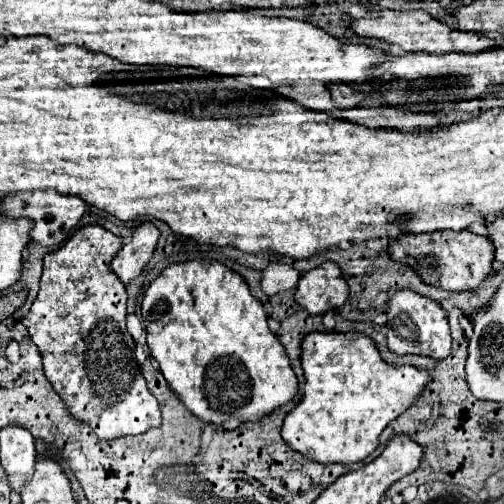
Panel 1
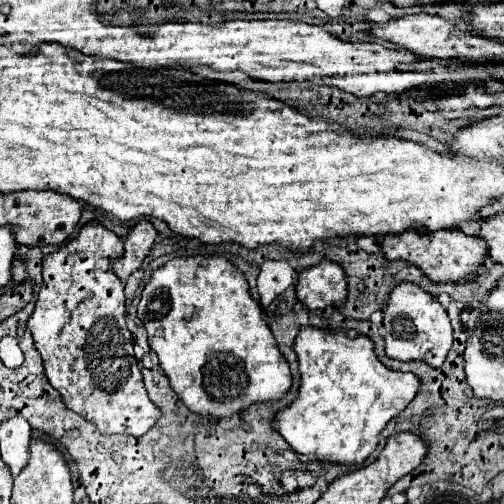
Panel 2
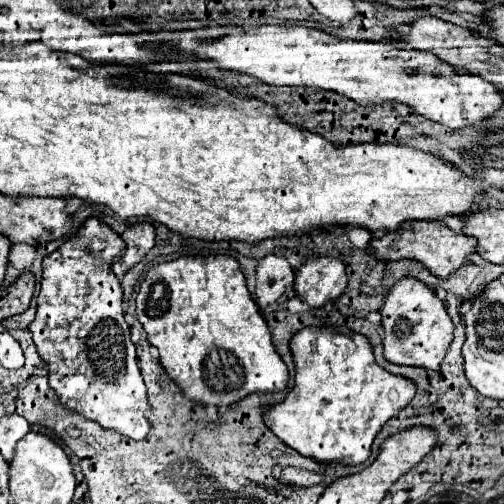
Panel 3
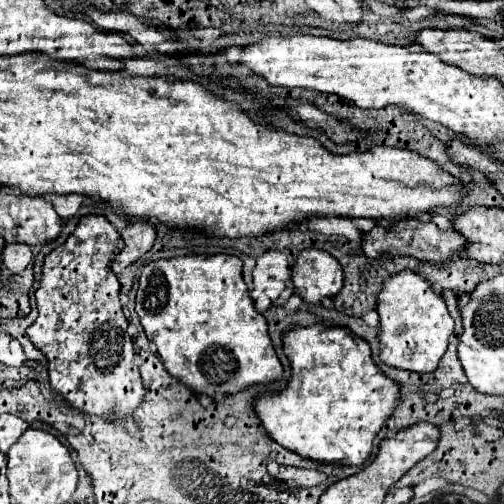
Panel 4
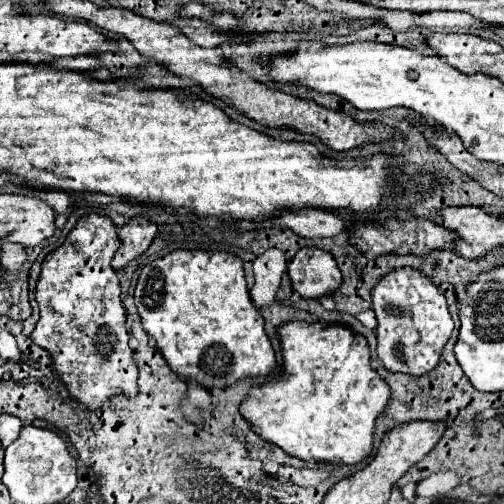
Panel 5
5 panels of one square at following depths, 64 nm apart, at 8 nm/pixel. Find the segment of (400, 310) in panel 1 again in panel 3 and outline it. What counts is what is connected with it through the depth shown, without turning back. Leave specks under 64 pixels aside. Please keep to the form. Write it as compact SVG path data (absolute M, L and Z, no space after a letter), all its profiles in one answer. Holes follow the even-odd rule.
M412 276L400 278L386 294L380 308L384 328L384 358L392 364L418 366L426 370L440 368L440 362L452 342L454 324L444 302L420 280Z

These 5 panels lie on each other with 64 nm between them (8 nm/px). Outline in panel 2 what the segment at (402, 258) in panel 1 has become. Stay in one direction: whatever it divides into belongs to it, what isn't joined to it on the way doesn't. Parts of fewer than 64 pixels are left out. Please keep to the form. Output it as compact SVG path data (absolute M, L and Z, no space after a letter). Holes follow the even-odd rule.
M408 228L408 232L400 232L396 236L384 236L382 242L378 242L378 246L382 248L386 260L406 260L412 262L416 266L422 268L422 272L434 280L434 282L464 282L470 280L470 276L480 268L482 258L486 256L484 252L484 240L480 240L478 236L466 236L454 228L444 228L444 230L436 230L436 232L428 232L426 228Z

